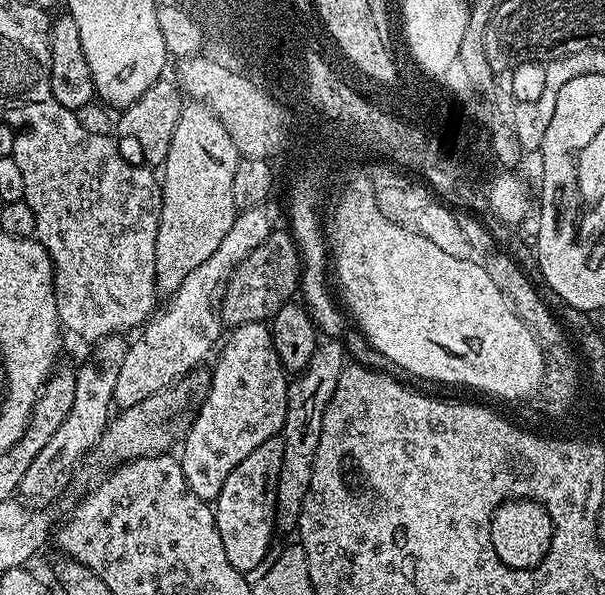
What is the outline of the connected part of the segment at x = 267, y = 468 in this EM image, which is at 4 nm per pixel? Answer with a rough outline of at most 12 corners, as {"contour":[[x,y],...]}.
{"contour":[[283,443],[245,455],[213,502],[236,571],[254,574],[277,533]]}

